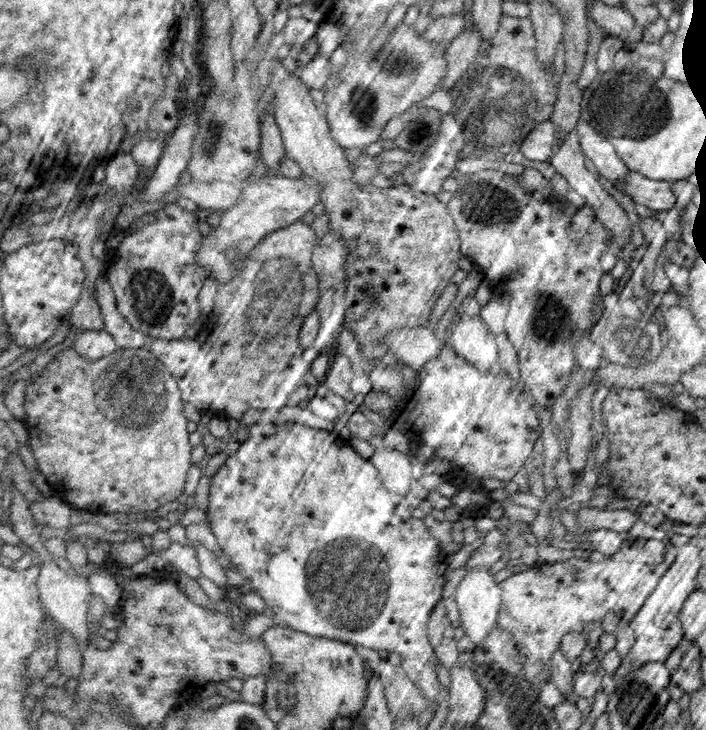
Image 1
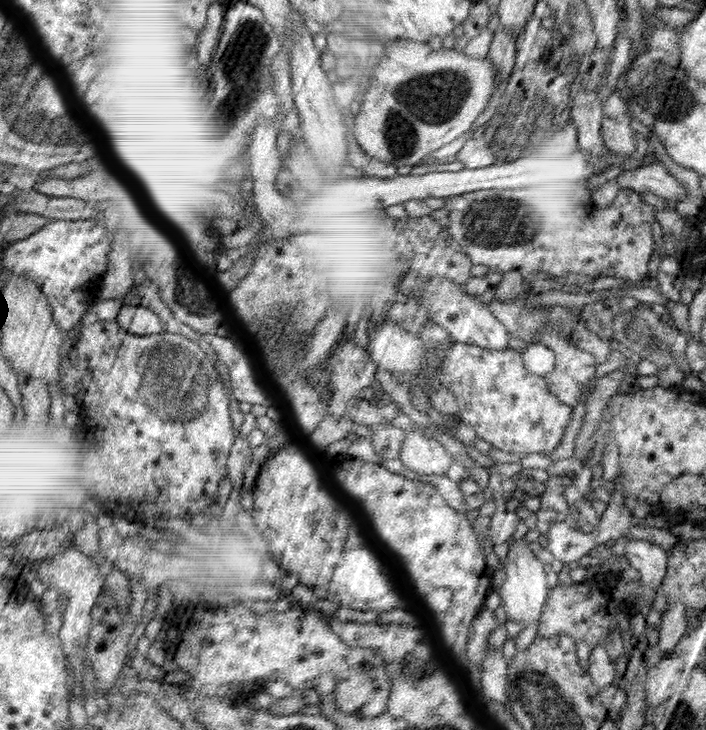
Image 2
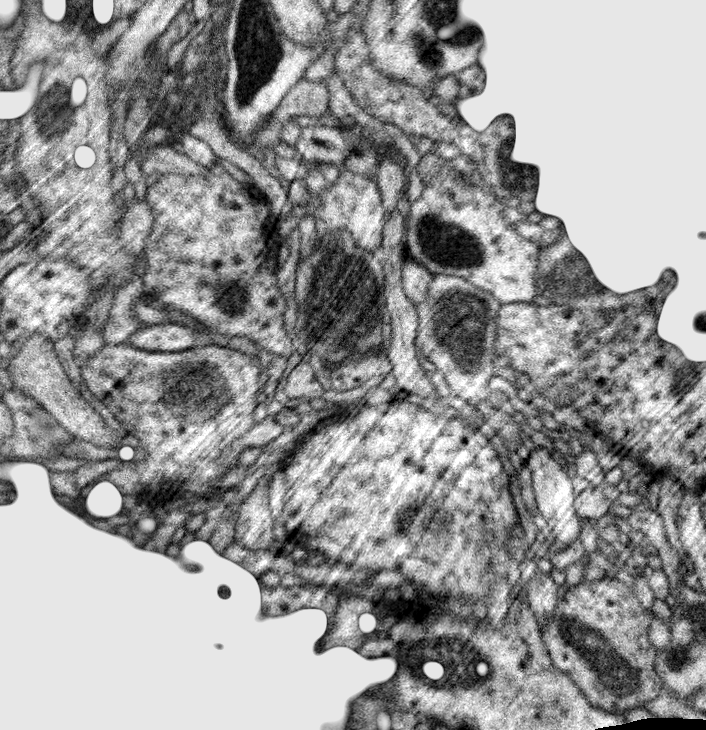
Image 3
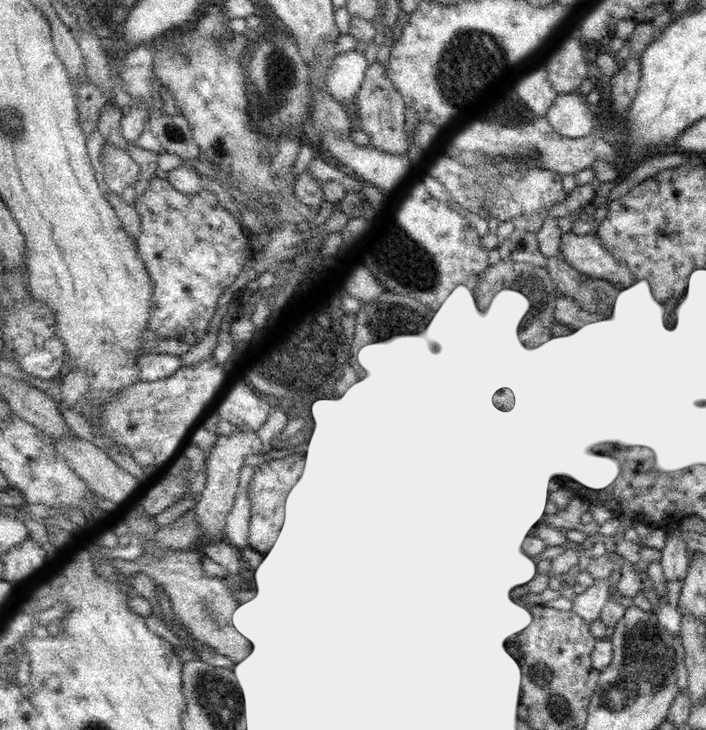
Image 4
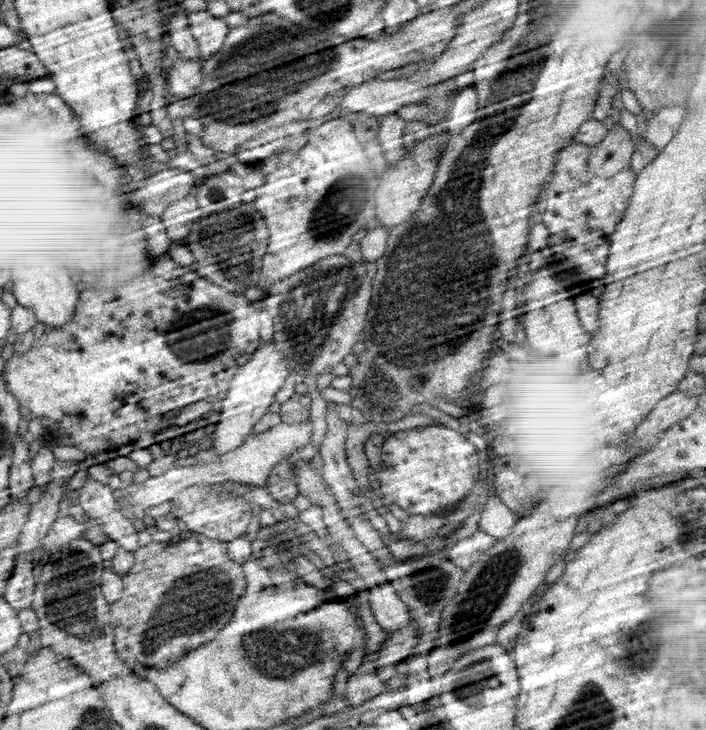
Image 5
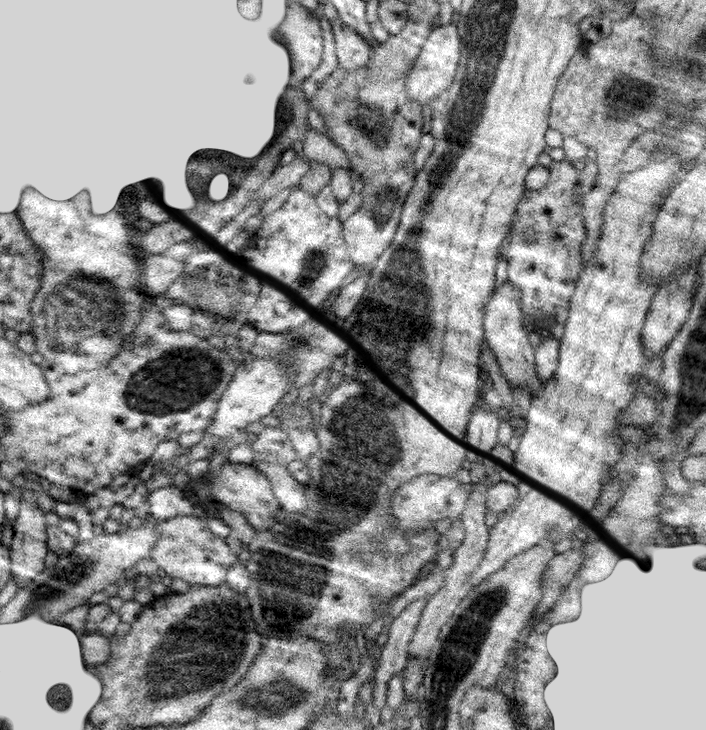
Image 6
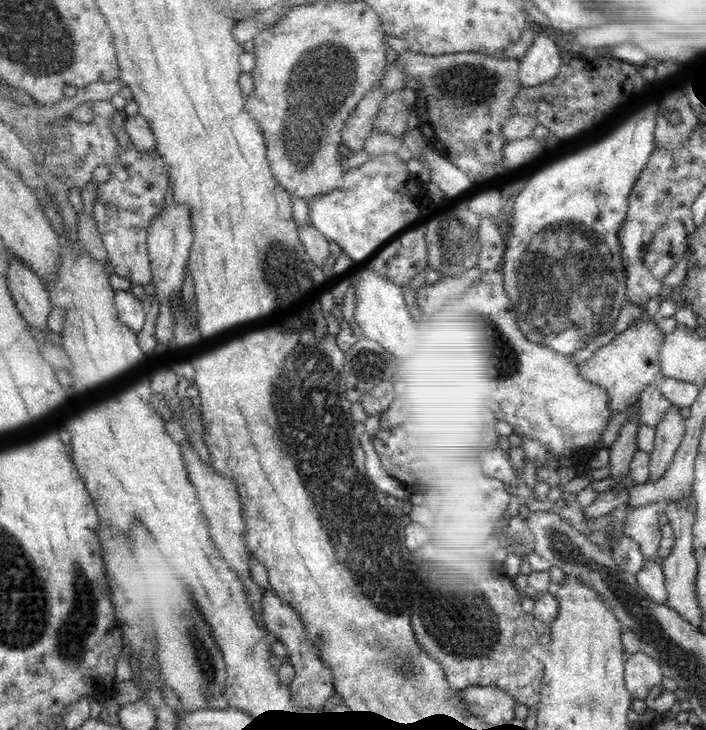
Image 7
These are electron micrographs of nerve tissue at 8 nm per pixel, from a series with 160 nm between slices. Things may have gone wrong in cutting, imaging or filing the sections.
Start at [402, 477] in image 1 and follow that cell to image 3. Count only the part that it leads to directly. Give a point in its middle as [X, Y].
[455, 335]

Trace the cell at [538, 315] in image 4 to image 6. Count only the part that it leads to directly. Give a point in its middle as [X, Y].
[217, 285]

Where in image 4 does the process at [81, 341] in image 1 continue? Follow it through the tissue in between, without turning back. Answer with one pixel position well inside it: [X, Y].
[159, 366]

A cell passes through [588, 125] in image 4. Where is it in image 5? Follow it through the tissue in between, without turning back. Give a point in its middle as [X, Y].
[184, 77]

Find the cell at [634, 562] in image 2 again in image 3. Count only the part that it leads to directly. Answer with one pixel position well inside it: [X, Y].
[695, 538]

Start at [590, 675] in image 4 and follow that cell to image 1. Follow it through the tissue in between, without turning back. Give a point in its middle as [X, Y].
[514, 713]

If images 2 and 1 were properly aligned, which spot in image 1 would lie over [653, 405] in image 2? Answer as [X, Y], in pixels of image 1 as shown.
[624, 411]

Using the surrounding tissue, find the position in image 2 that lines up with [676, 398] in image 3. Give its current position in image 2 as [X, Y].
[632, 440]

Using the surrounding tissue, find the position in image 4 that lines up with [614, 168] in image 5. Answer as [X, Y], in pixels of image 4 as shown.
[156, 219]

